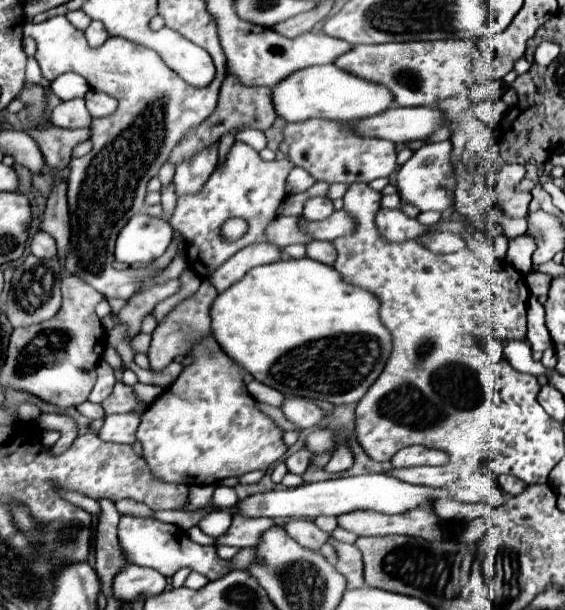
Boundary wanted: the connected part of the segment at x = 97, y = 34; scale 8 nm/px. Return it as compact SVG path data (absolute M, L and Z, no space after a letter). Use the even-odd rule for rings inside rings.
M92 21L85 31L85 36L90 47L100 47L108 39L108 31L100 21Z

